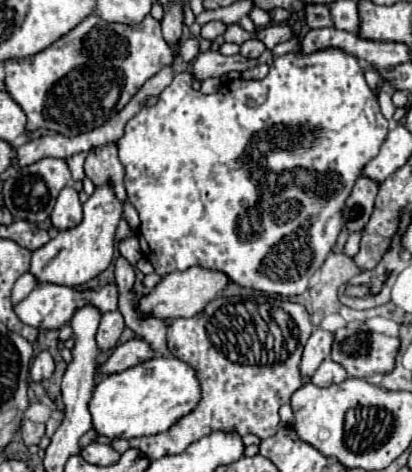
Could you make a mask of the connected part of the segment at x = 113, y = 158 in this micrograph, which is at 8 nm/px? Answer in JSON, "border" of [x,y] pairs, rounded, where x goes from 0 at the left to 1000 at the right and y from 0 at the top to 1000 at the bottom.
{"border":[[[265,303],[235,316],[221,316],[206,341],[206,375],[226,383],[226,392],[269,392],[284,422],[294,430],[308,426],[303,405],[303,354],[284,333],[284,303]]]}

